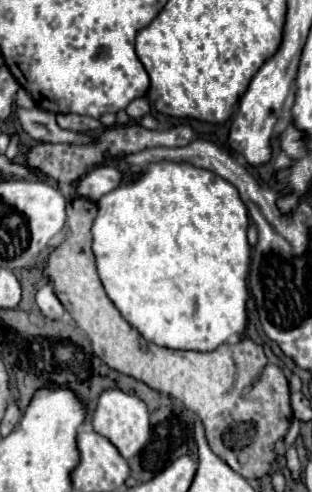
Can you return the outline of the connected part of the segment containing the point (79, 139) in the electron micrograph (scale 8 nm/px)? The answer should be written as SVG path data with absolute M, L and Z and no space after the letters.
M18 107L16 115L18 115L22 129L36 141L50 141L50 143L88 143L92 141L92 137L60 129L56 125L56 115L50 111Z

